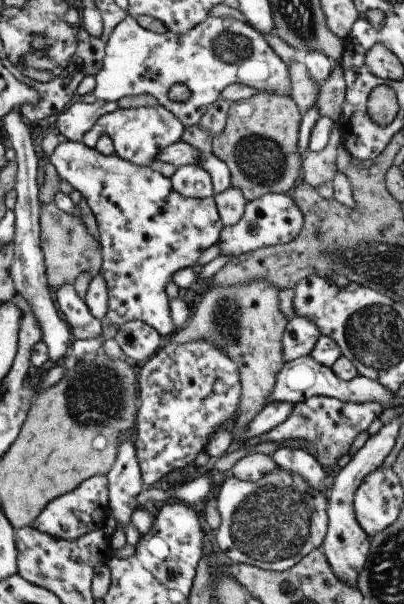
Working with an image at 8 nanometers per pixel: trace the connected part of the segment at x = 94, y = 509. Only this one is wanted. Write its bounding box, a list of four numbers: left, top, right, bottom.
[33,475,109,540]

